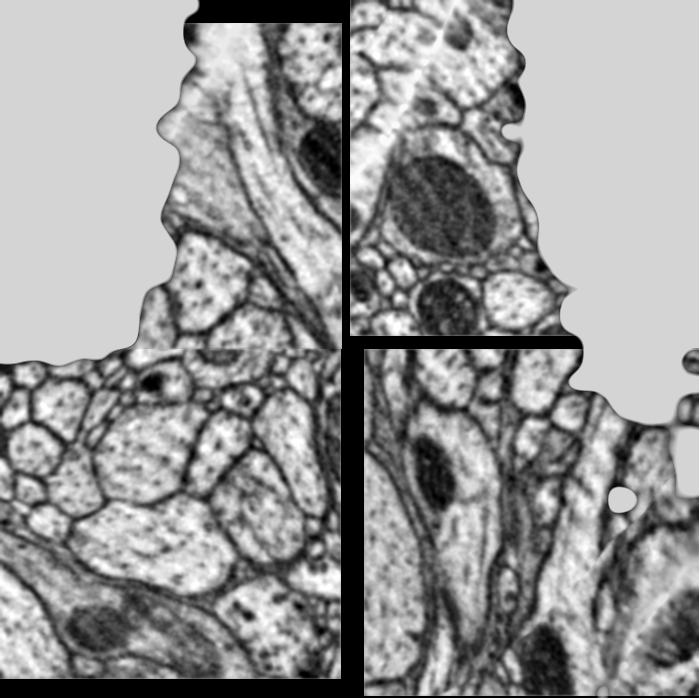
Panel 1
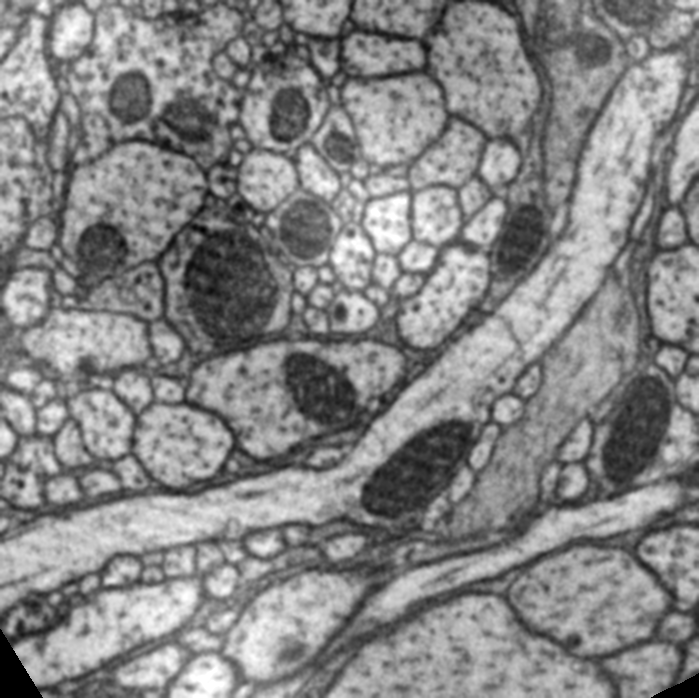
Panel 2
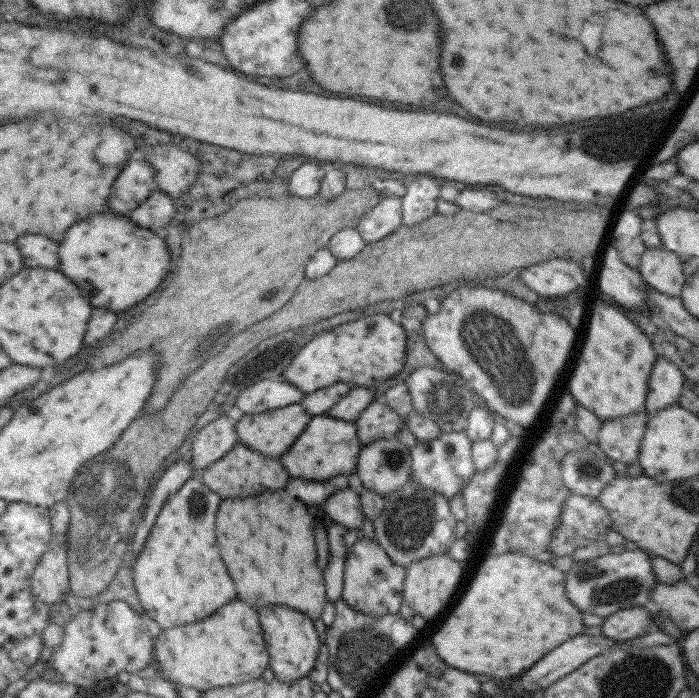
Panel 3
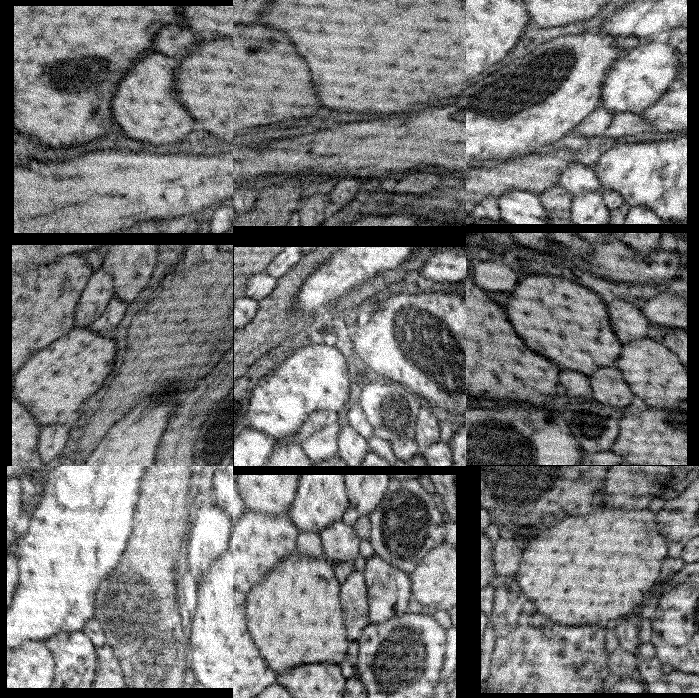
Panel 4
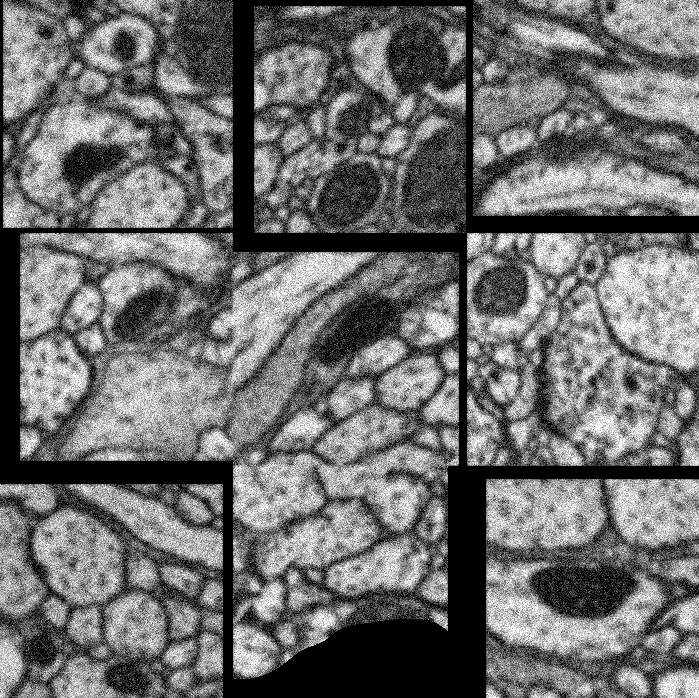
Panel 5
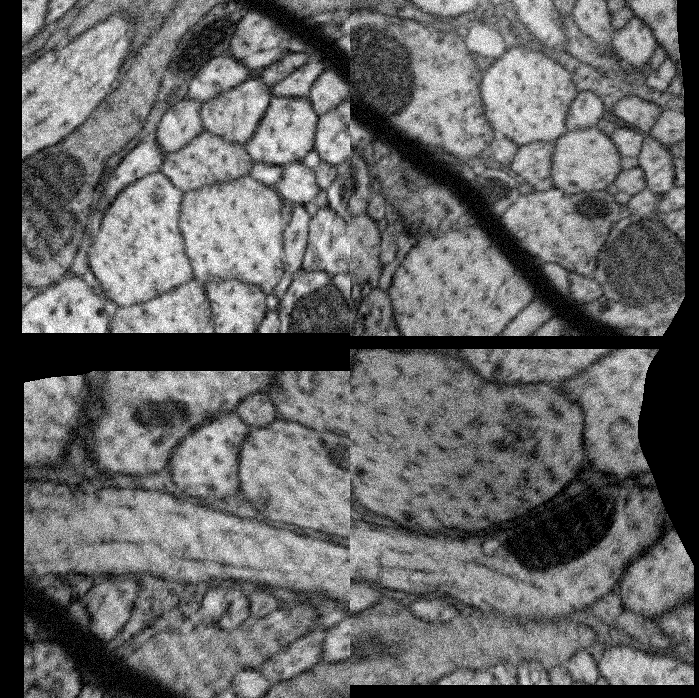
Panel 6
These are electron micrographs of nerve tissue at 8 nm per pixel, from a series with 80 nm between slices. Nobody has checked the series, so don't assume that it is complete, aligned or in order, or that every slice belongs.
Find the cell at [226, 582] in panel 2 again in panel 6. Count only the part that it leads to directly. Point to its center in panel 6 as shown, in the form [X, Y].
[583, 668]

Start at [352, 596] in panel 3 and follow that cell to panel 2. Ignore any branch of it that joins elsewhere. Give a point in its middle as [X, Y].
[317, 177]

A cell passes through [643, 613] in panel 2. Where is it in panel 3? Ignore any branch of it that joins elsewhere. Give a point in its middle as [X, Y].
[372, 45]

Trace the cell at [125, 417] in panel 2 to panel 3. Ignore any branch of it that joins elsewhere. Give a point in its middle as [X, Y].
[676, 447]

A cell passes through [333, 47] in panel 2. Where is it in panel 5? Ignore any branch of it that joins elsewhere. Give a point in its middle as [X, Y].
[431, 526]

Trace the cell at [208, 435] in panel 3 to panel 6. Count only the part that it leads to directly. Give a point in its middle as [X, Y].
[180, 125]

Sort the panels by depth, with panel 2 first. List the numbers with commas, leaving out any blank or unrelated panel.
2, 1, 5, 4, 6, 3

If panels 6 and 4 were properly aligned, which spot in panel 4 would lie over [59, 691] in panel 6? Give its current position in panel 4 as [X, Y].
[23, 441]

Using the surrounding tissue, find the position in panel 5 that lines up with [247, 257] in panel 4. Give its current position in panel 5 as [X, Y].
[485, 114]

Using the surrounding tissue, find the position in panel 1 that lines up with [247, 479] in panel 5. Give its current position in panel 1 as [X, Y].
[163, 560]

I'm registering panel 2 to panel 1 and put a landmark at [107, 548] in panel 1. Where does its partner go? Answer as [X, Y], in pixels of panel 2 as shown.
[501, 92]

